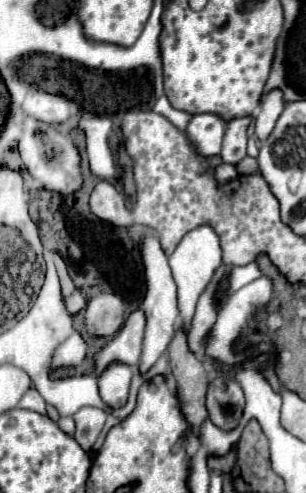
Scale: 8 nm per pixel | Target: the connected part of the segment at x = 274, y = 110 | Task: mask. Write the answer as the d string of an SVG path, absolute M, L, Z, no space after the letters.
M275 88L275 92L267 92L261 98L259 114L255 118L255 136L259 140L265 140L271 134L271 130L273 130L279 114L283 112L283 108L285 108L283 92L279 92L279 88Z

